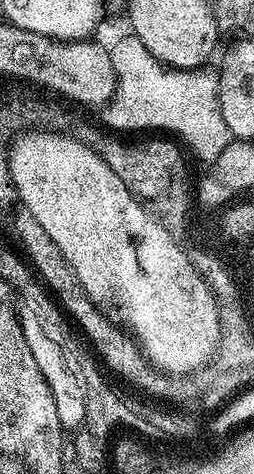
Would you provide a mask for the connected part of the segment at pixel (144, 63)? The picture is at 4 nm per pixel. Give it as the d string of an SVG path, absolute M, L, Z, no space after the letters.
M128 34L126 38L117 39L115 50L116 70L120 72L119 93L112 96L107 103L106 120L112 128L161 128L164 134L182 139L188 143L187 151L192 151L200 160L215 162L230 141L230 133L222 118L220 109L220 81L211 67L169 67L142 46L137 36Z

